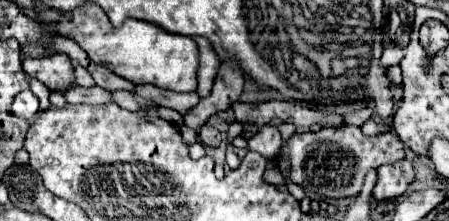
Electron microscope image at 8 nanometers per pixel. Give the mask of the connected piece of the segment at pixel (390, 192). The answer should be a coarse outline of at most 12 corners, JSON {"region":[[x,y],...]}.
{"region":[[408,160],[378,168],[374,200],[402,196],[414,182]]}

